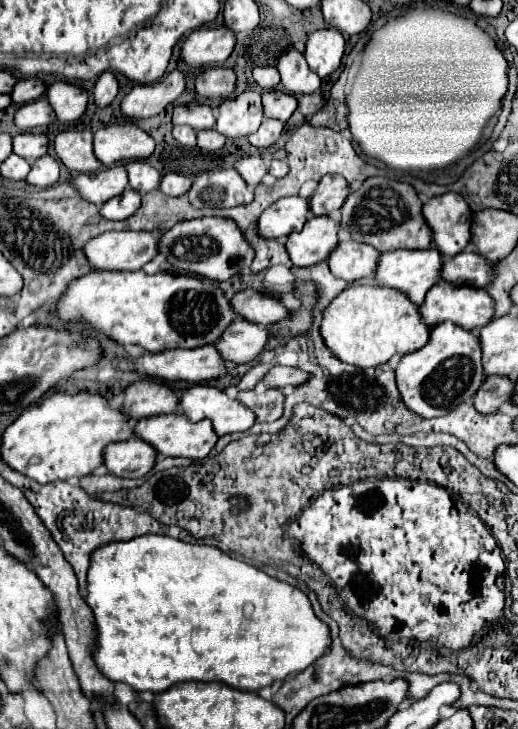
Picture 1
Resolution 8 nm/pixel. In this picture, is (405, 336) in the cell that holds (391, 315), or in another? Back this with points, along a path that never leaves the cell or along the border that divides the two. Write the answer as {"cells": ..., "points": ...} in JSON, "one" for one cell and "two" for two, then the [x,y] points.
{"cells":"one","points":[[393,329]]}

